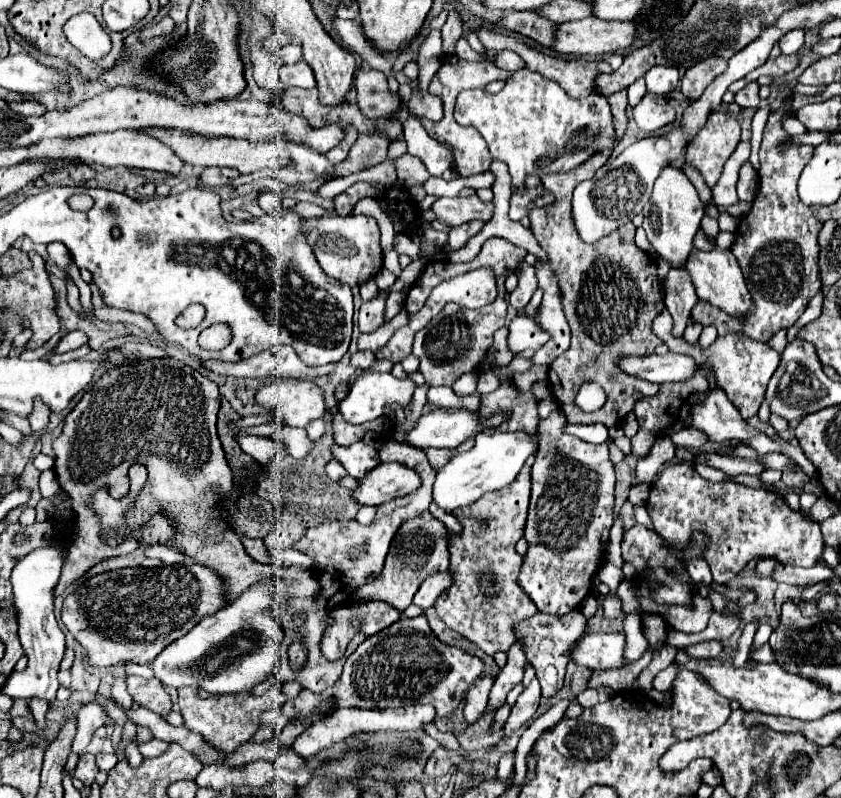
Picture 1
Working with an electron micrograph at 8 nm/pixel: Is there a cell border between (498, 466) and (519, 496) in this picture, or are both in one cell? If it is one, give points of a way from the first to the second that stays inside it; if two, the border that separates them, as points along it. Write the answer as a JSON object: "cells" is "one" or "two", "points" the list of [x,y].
{"cells":"two","points":[[502,489],[507,488],[509,485],[511,485],[511,483],[514,482],[519,473]]}

